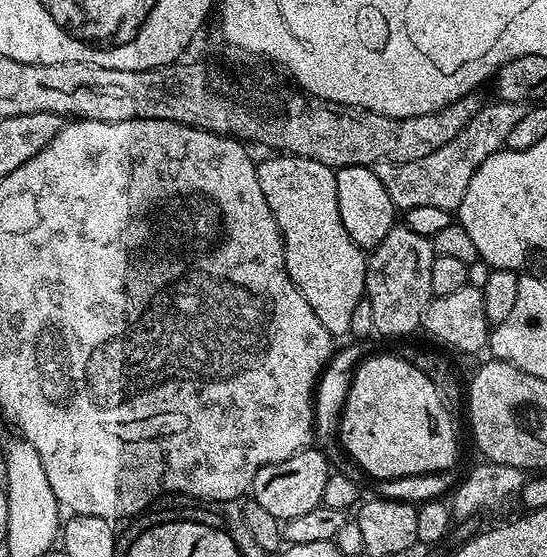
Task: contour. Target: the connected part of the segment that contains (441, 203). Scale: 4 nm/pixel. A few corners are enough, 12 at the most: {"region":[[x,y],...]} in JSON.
{"region":[[525,103],[483,105],[436,153],[376,163],[399,212],[457,212]]}

